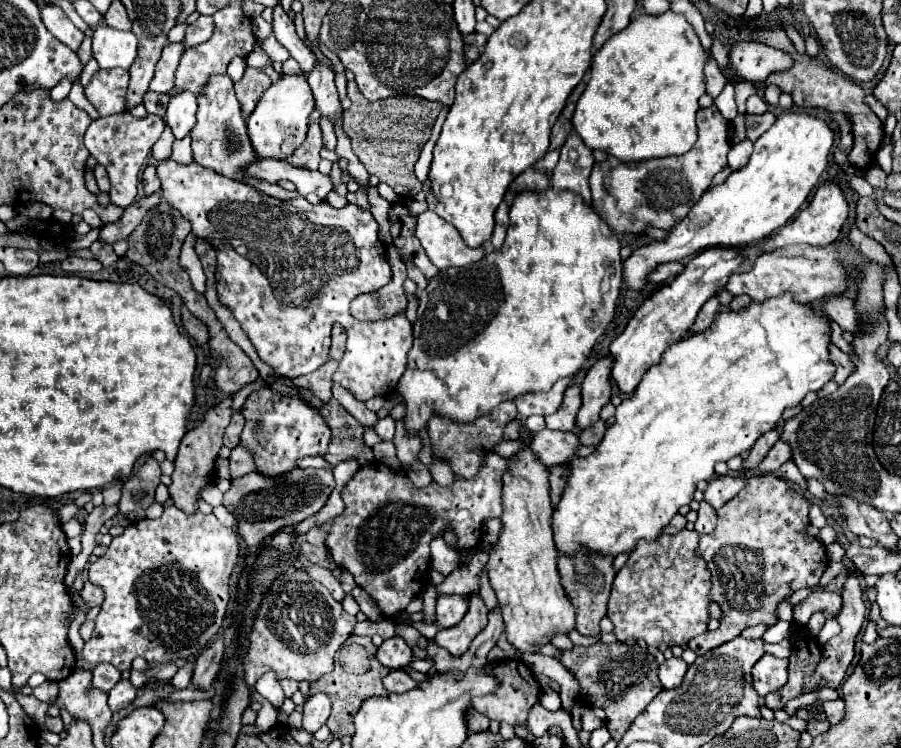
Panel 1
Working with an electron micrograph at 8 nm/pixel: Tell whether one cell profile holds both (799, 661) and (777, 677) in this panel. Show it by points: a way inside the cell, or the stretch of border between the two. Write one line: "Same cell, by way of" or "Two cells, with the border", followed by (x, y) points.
Two cells, with the border (761, 700), (763, 700), (767, 695), (772, 695), (774, 692), (781, 691), (781, 689), (785, 685), (787, 685), (789, 676), (789, 658)

